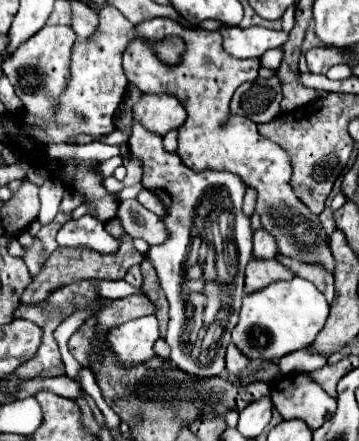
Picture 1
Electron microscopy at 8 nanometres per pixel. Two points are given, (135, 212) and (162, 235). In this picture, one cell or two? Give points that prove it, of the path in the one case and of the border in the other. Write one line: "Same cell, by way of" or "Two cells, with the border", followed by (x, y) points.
Same cell, by way of (150, 222)

